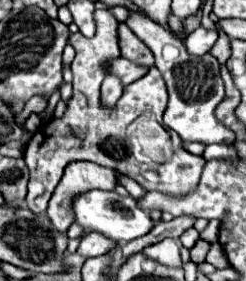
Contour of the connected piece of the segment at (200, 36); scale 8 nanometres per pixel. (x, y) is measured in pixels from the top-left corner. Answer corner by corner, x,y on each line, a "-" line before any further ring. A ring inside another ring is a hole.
202,25
192,31
186,39
186,49
192,53
192,55
204,55
210,51
210,47
218,41
218,35
220,31
218,29
204,29

